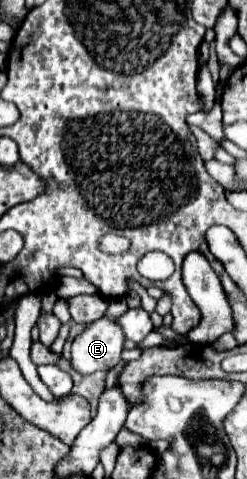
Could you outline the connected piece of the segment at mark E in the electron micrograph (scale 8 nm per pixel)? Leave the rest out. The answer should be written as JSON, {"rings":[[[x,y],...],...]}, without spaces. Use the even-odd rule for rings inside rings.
{"rings":[[[102,316],[84,326],[72,342],[72,366],[90,374],[94,370],[112,370],[122,360],[124,332],[114,320]]]}

